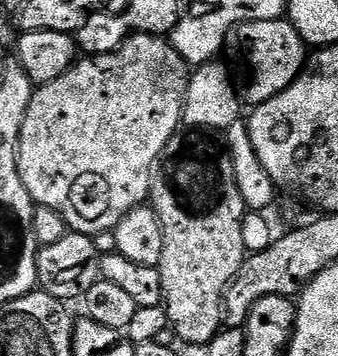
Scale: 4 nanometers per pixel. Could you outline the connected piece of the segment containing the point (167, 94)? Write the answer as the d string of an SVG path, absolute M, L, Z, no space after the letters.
M131 34L115 52L80 58L61 77L42 84L32 94L29 109L25 113L25 121L21 125L21 133L17 140L21 181L31 195L31 202L40 207L57 209L57 213L61 213L61 217L65 217L68 228L80 235L94 237L99 234L114 232L115 226L134 207L142 207L148 202L153 186L153 172L160 162L164 149L167 148L169 141L177 134L183 123L183 103L187 99L188 82L189 64L179 54L178 49L166 38L150 34Z

